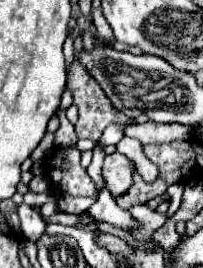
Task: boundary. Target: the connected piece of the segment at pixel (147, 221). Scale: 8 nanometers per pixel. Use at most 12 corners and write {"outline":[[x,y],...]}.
{"outline":[[145,205],[129,213],[141,223],[135,237],[149,241],[151,233],[167,221]]}

